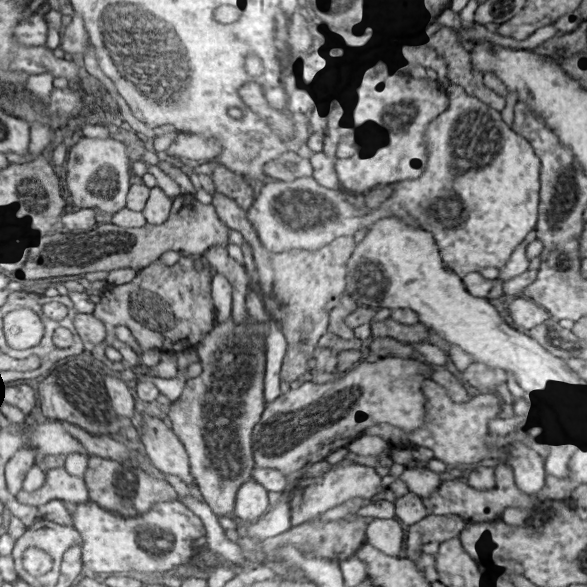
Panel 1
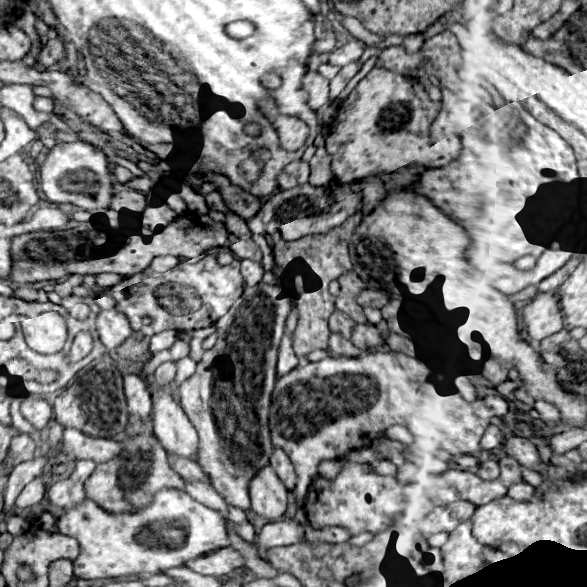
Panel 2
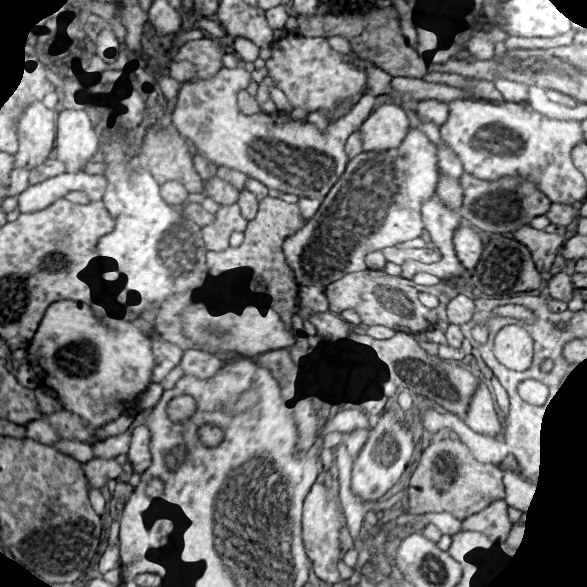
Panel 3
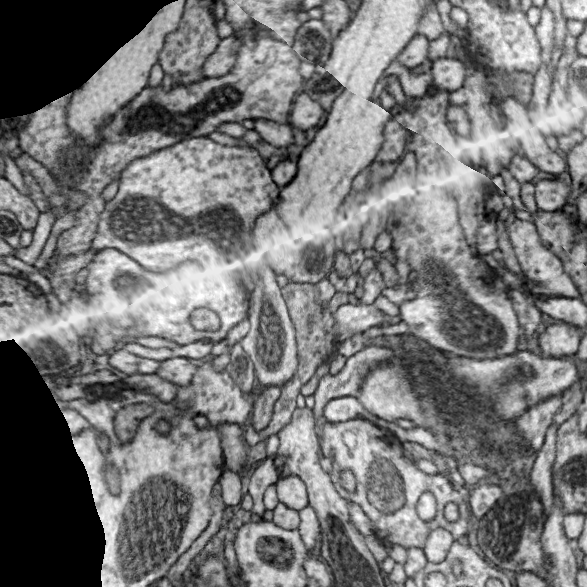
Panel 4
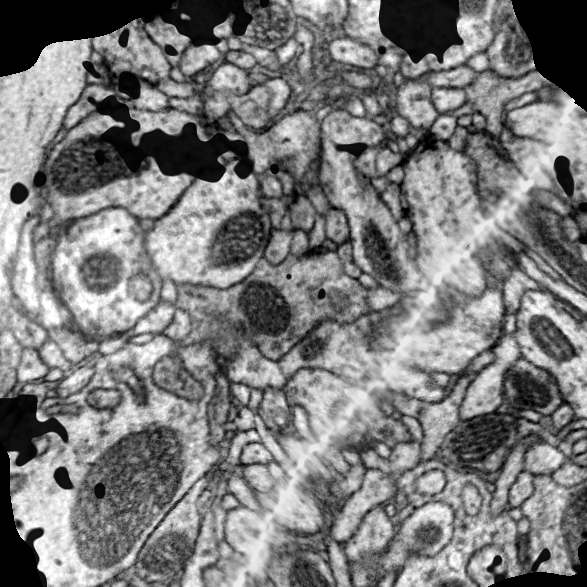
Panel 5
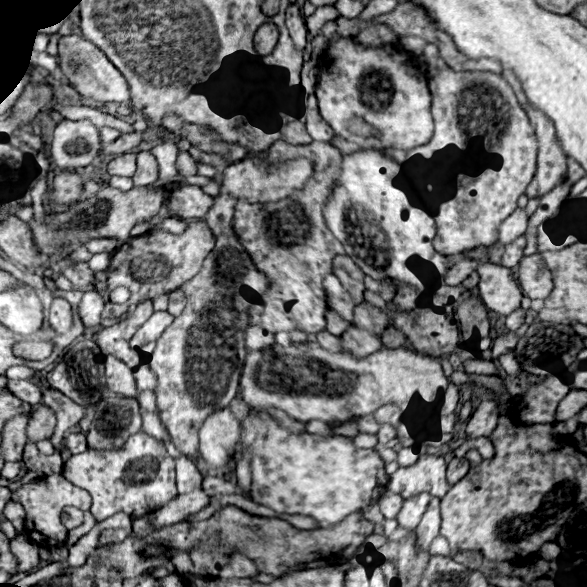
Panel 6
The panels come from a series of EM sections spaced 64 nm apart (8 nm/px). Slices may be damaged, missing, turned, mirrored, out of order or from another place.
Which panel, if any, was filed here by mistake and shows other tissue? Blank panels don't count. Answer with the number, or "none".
none

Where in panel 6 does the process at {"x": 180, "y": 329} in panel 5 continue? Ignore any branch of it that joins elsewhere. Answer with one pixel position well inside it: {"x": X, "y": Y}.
{"x": 296, "y": 133}

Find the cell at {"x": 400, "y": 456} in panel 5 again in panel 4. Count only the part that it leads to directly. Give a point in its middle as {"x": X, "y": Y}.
{"x": 438, "y": 543}

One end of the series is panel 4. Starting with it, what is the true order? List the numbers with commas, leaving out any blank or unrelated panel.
4, 1, 2, 3, 6, 5

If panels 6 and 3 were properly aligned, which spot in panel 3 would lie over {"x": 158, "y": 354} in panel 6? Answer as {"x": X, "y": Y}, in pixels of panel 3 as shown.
{"x": 412, "y": 232}

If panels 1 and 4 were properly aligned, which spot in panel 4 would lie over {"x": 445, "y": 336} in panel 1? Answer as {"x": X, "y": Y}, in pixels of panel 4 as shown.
{"x": 345, "y": 189}

